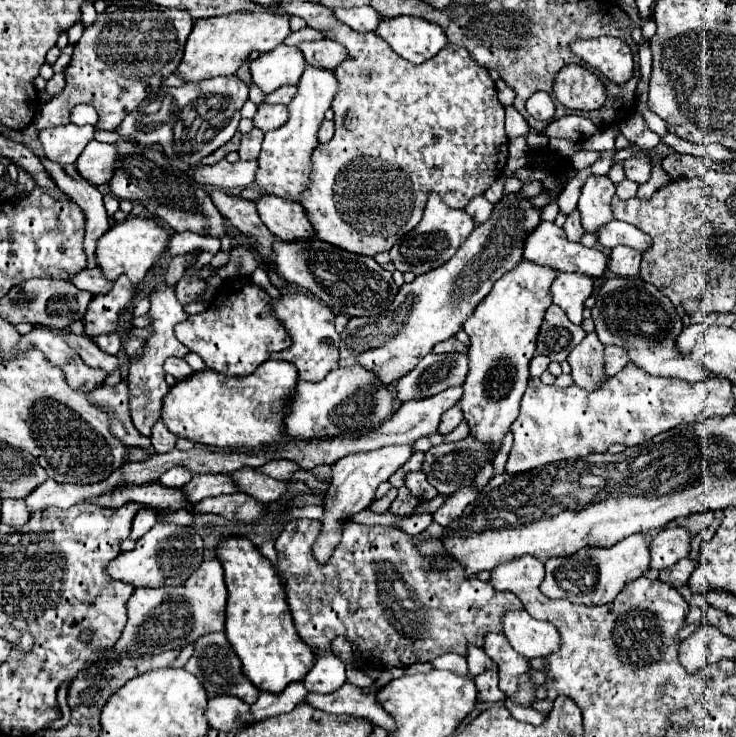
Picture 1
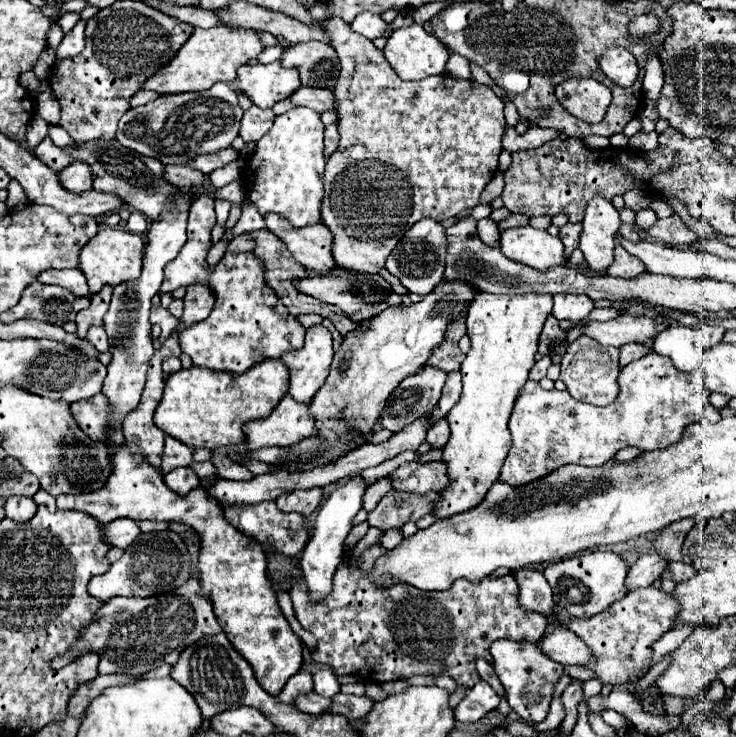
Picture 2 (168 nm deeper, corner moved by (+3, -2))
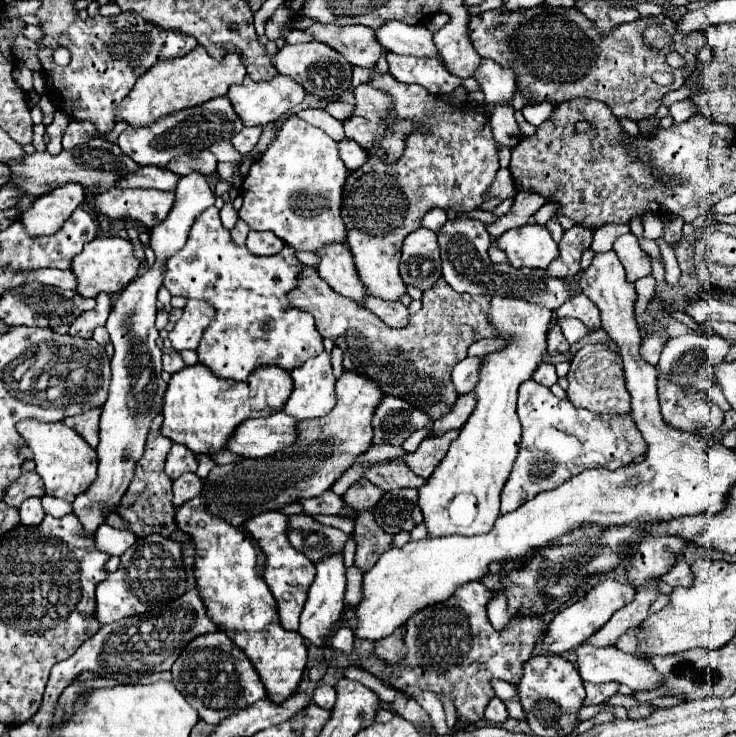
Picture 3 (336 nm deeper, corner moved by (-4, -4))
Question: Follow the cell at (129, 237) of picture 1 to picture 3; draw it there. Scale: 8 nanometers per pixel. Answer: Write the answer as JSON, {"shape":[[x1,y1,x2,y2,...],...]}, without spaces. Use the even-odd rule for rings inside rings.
{"shape":[[100,234,92,242,84,246,84,250,74,258,72,262,72,272,78,278,78,294,86,298,96,298,100,292,120,292,124,290,126,284,130,284,140,270,140,260,134,254,134,246,130,240,120,238,120,236,104,236]]}

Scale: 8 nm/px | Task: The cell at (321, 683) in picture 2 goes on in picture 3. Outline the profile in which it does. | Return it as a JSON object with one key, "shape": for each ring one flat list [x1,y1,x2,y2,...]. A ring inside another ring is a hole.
{"shape":[[320,684,320,686,314,690,314,704,322,706,322,708,332,708,334,702,336,702,336,690,334,690,334,686]]}

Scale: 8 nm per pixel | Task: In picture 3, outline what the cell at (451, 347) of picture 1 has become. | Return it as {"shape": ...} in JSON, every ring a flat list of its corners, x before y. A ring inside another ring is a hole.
{"shape":[[302,266,296,286,298,288,290,290,286,298,294,308,310,312,318,332,324,338,332,338,344,350,344,368,372,374,386,394,414,402,414,406,426,410,432,420,458,398,450,380,452,368,468,356,472,342,490,336,490,324,486,322,490,296,458,294,442,278,434,288,424,292,422,310,412,314,408,326,398,330,382,324,382,320,354,300,334,292,312,266],[394,348,402,348,404,354,394,356]]}

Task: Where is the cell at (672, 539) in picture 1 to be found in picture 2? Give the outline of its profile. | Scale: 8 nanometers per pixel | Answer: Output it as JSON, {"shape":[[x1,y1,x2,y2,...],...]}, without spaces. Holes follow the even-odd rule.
{"shape":[[649,552,645,556,641,556,627,574,627,592,633,592,635,588,647,588,651,586,657,578,661,578,665,566,669,560,661,558,659,554,655,556,655,552]]}

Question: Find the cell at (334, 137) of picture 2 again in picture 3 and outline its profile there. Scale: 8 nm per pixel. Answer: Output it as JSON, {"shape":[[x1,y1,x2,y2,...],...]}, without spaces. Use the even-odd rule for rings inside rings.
{"shape":[[344,138,338,142,338,152,348,170,356,170,366,160,366,150,358,146,352,138]]}

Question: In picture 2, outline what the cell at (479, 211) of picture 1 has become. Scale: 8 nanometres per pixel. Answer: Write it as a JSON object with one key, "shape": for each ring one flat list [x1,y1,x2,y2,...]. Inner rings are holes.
{"shape":[[483,218,479,220,477,224,477,230,479,230,479,238,483,240,483,244,487,246,499,246,499,228,497,228,497,222,493,222,491,218]]}

